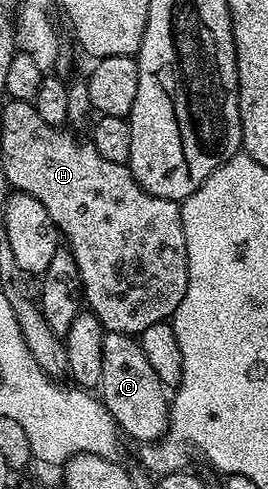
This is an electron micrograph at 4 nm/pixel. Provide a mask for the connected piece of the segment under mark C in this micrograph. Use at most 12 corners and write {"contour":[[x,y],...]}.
{"contour":[[133,335],[102,337],[100,403],[138,445],[170,428],[167,388]]}

